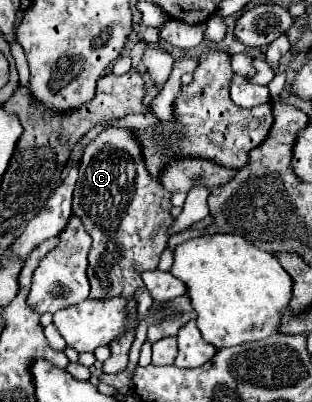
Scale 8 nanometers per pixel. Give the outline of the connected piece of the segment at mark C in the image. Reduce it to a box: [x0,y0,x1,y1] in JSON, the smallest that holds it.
[73,128,173,314]

